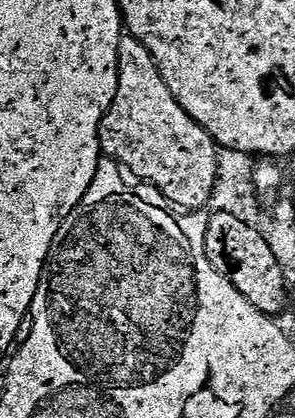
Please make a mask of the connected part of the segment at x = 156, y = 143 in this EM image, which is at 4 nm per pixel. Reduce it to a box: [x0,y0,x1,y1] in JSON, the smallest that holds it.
[100,37,218,212]

